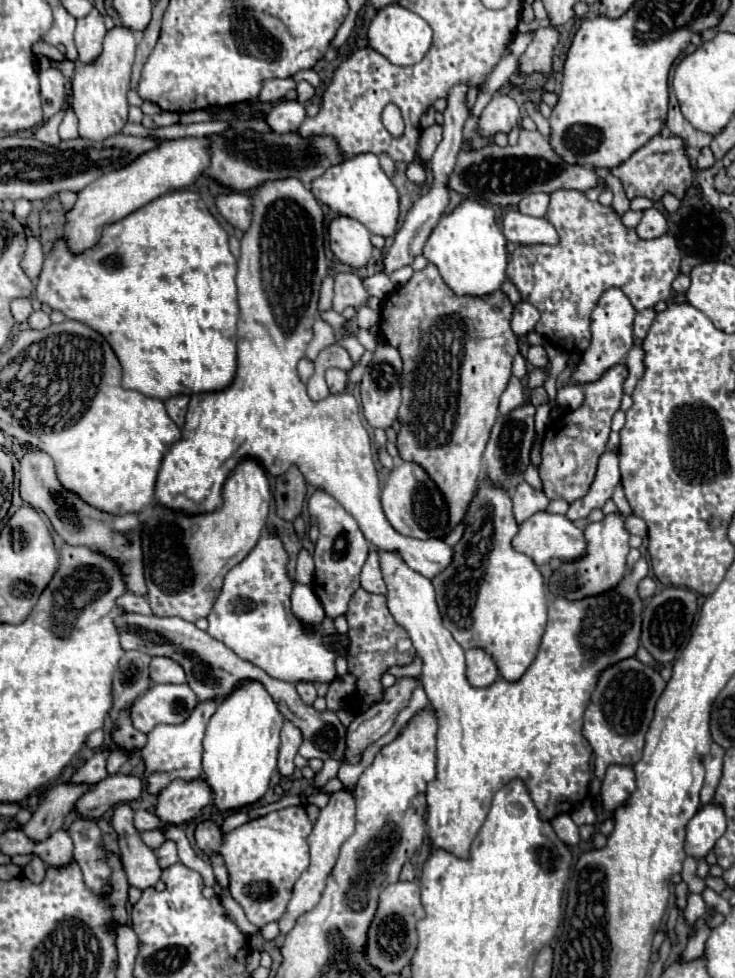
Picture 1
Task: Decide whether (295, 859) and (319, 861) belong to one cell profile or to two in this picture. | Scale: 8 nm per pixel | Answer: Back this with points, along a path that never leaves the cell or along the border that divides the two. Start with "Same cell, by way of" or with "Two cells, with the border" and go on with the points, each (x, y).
Two cells, with the border (277, 922), (280, 921), (282, 915), (286, 912), (296, 881), (308, 868), (310, 856), (307, 838), (312, 832), (313, 822)

